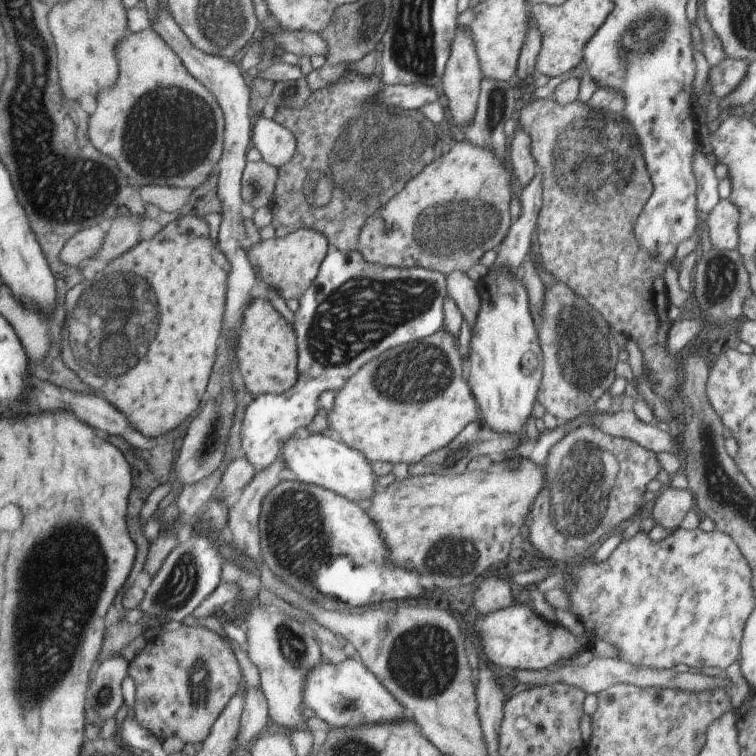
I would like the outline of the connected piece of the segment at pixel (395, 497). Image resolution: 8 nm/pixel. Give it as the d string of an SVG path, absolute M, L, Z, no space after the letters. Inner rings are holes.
M521 458L512 465L508 465L505 460L498 460L486 471L468 471L455 476L408 476L396 480L376 492L364 506L370 520L374 520L374 524L382 532L386 548L390 548L388 562L394 566L404 566L408 570L417 570L420 575L432 578L436 587L446 591L474 582L482 574L482 570L486 572L490 566L498 565L498 562L508 556L512 540L521 534L521 527L536 496L546 486L548 484L542 468L529 458ZM456 534L462 534L462 544L456 540Z

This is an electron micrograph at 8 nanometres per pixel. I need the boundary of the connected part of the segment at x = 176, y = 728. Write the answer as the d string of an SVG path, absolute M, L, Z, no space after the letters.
M207 627L162 632L132 661L138 722L162 740L176 737L200 747L240 688L242 672L232 648Z

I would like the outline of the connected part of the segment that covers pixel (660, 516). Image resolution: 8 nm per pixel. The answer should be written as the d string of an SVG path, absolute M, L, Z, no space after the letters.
M671 486L664 487L656 497L656 505L650 510L656 520L656 525L666 530L675 531L679 523L691 509L695 509L696 502L690 490L674 489Z

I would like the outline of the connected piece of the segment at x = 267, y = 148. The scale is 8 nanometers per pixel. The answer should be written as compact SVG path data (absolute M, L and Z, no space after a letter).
M260 117L253 124L251 144L258 149L266 164L280 168L292 160L297 140L288 129L273 119Z

